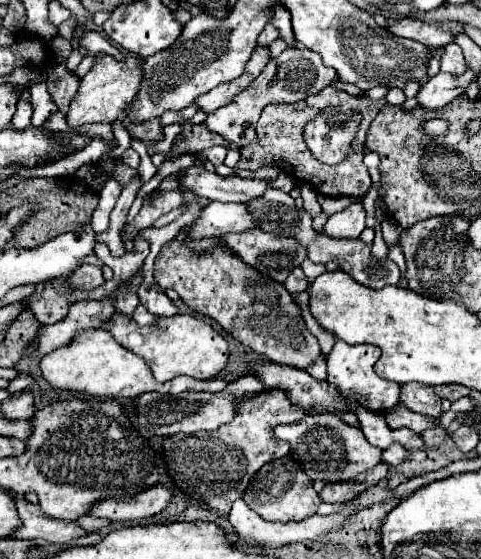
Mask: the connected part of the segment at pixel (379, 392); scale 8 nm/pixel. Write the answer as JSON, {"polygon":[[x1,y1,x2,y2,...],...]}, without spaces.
{"polygon":[[337,340,331,354,327,356,327,380,331,384,335,384,337,388,341,388,341,392,345,396,357,396,369,410,387,412,399,402,399,384,383,380,375,374,373,366,379,356,381,356,379,348,375,348,371,344,349,346,349,344]]}

